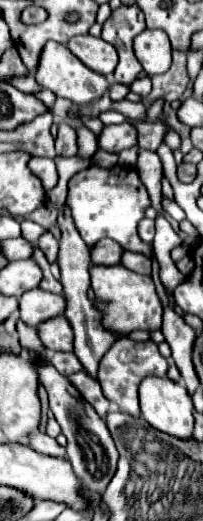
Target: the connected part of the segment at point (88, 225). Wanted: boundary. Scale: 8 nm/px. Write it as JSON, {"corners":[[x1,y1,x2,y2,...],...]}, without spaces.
{"corners":[[116,164,113,168,107,169,92,165,78,172,70,179,66,204,71,209,77,232,81,234,81,238,87,242,89,248,93,248,101,238,113,238,125,250,139,252,153,258,153,246,143,242,137,232,137,226,145,218,145,210,151,206,151,200,135,168]]}

